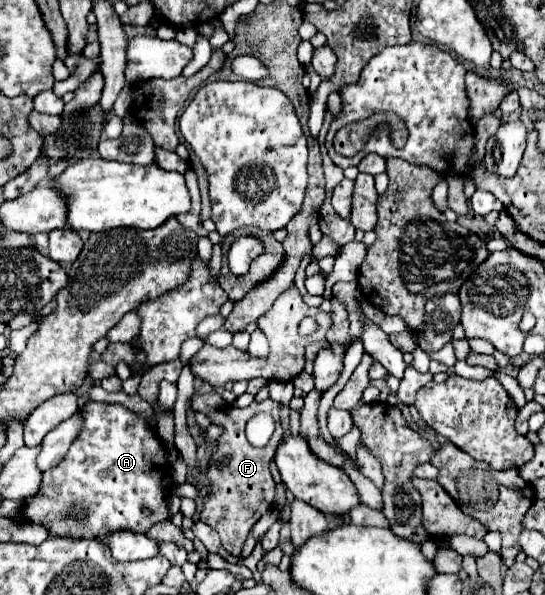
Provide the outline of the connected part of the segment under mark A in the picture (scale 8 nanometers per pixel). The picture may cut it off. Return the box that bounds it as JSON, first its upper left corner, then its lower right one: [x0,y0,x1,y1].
[20,400,174,540]

